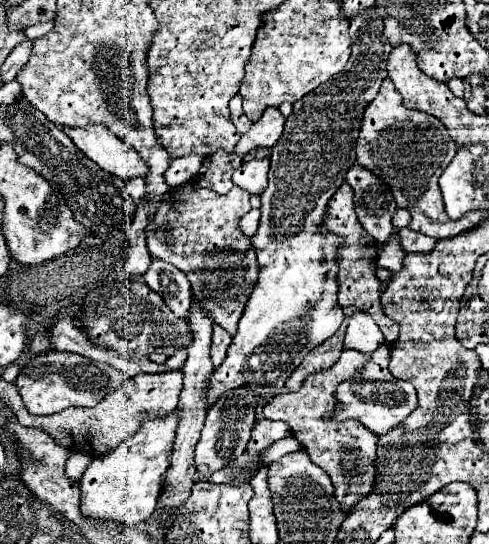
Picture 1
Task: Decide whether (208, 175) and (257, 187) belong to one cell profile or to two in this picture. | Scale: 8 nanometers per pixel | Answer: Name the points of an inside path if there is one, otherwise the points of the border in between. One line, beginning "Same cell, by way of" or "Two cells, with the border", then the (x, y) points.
Two cells, with the border (234, 186), (232, 175), (233, 172), (237, 170), (237, 168), (240, 168), (243, 164), (245, 164), (245, 162), (254, 159), (263, 159), (270, 157)

